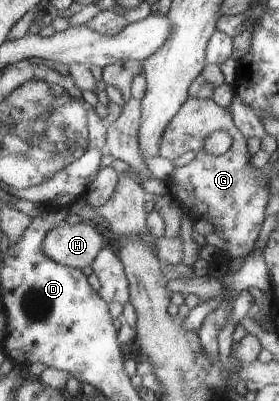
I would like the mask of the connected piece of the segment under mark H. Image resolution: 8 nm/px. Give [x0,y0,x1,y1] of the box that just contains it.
[42,222,107,270]

